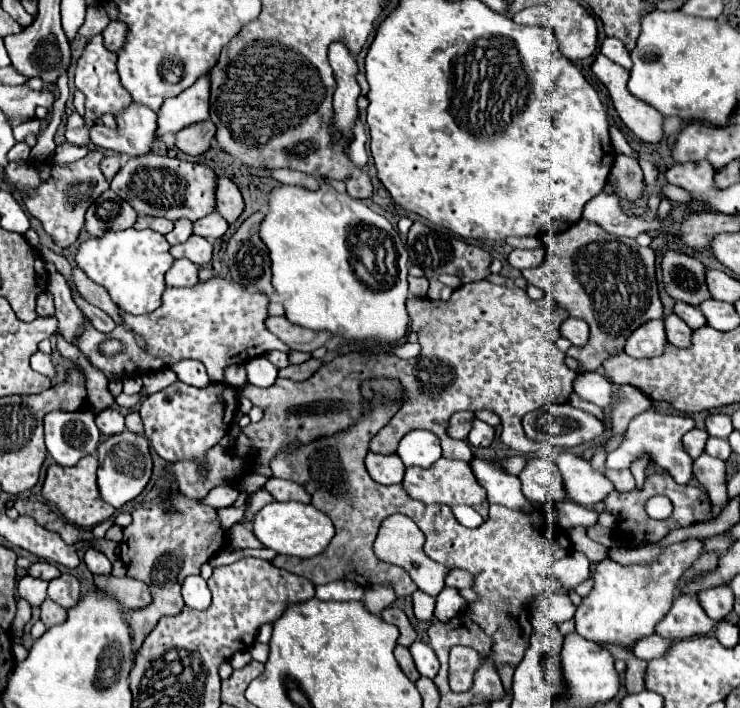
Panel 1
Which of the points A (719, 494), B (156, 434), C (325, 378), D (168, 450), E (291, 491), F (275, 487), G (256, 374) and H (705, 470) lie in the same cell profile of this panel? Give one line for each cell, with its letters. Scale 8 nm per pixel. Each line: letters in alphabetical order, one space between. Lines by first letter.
A H
B D
C
E F
G

